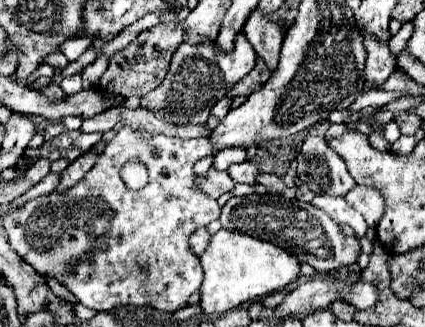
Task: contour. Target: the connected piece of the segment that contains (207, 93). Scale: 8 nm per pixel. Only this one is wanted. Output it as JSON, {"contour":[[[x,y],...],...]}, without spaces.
{"contour":[[[243,32],[237,34],[231,52],[221,52],[215,42],[183,42],[171,58],[167,78],[159,84],[159,88],[141,98],[141,106],[153,110],[165,122],[205,124],[211,114],[211,108],[227,94],[227,90],[231,90],[231,86],[235,86],[245,74],[251,72],[251,68],[255,66],[255,58],[257,54],[253,52]]]}

